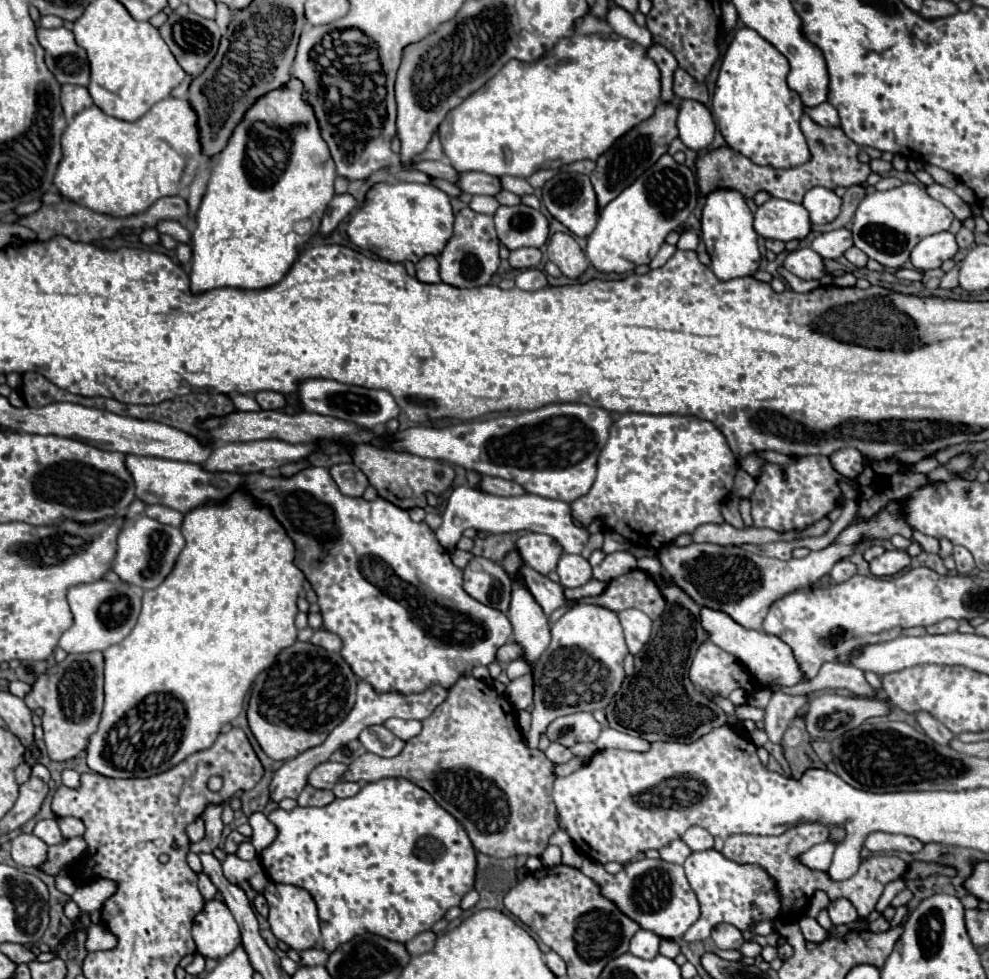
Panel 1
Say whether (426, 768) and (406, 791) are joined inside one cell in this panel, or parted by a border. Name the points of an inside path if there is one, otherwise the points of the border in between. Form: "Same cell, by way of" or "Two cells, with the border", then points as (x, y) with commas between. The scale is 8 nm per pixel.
Two cells, with the border (362, 783), (372, 783), (386, 778), (403, 778), (412, 781), (421, 789), (425, 789), (445, 811), (451, 813), (461, 825), (465, 826), (470, 840)

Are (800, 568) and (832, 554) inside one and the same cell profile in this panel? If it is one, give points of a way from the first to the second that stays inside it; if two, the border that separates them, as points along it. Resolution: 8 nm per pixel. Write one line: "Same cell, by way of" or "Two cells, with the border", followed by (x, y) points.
Same cell, by way of (810, 569)

